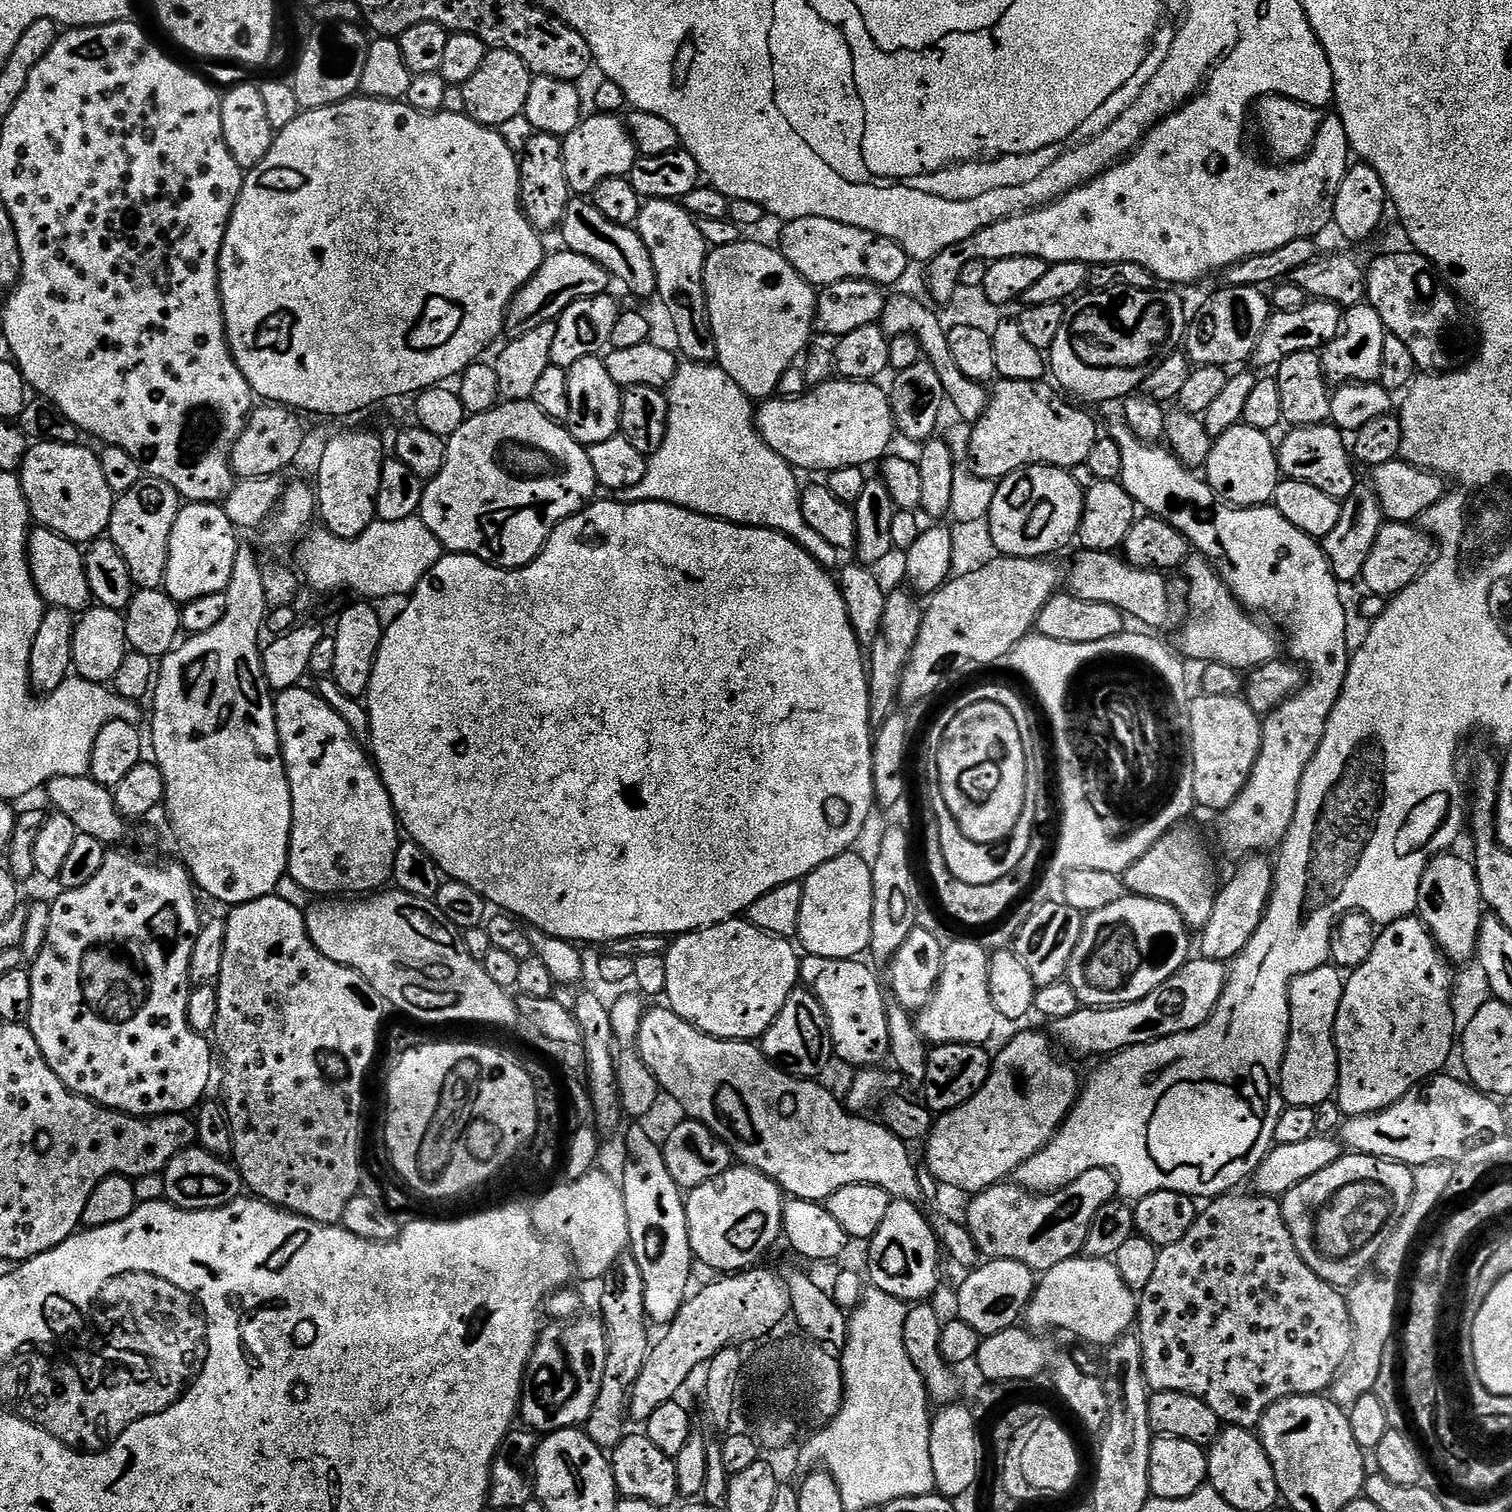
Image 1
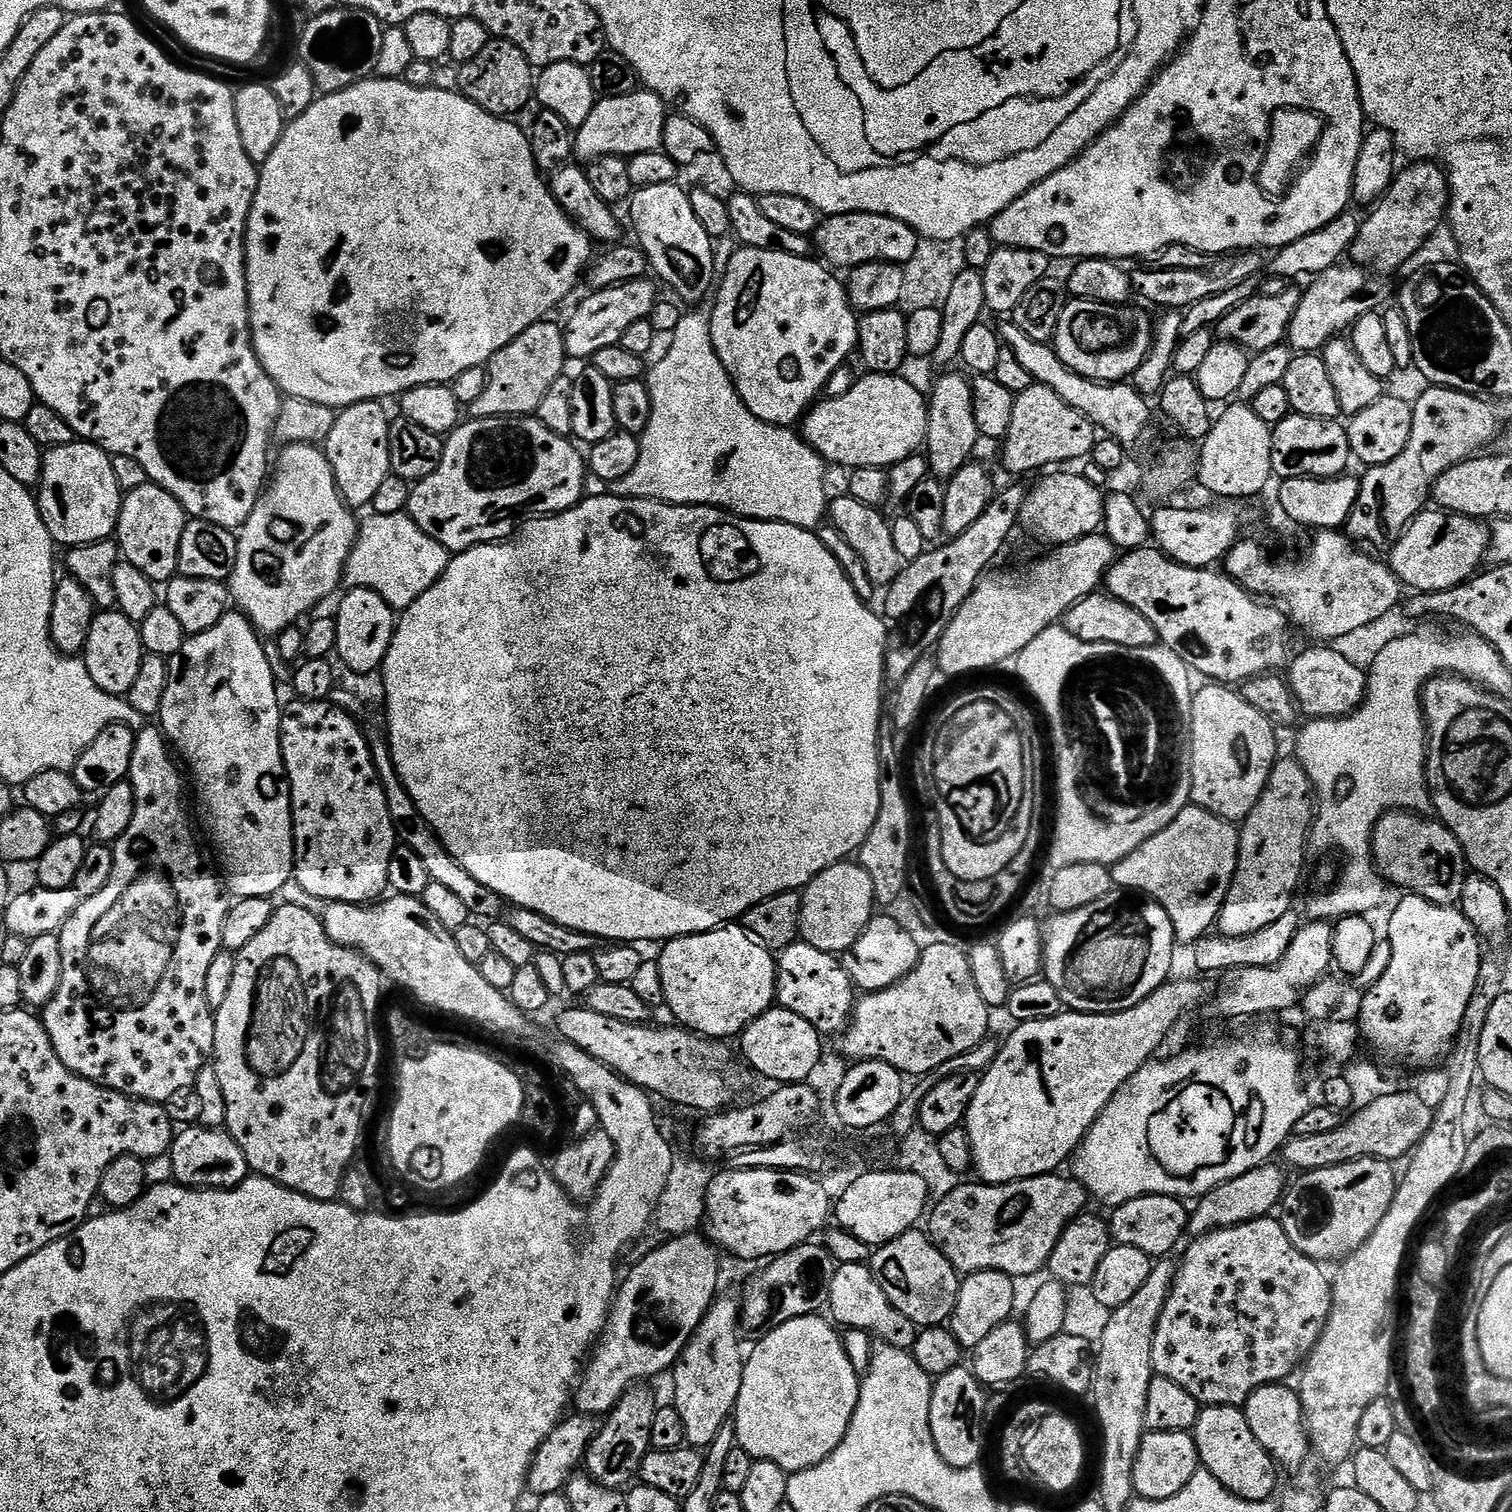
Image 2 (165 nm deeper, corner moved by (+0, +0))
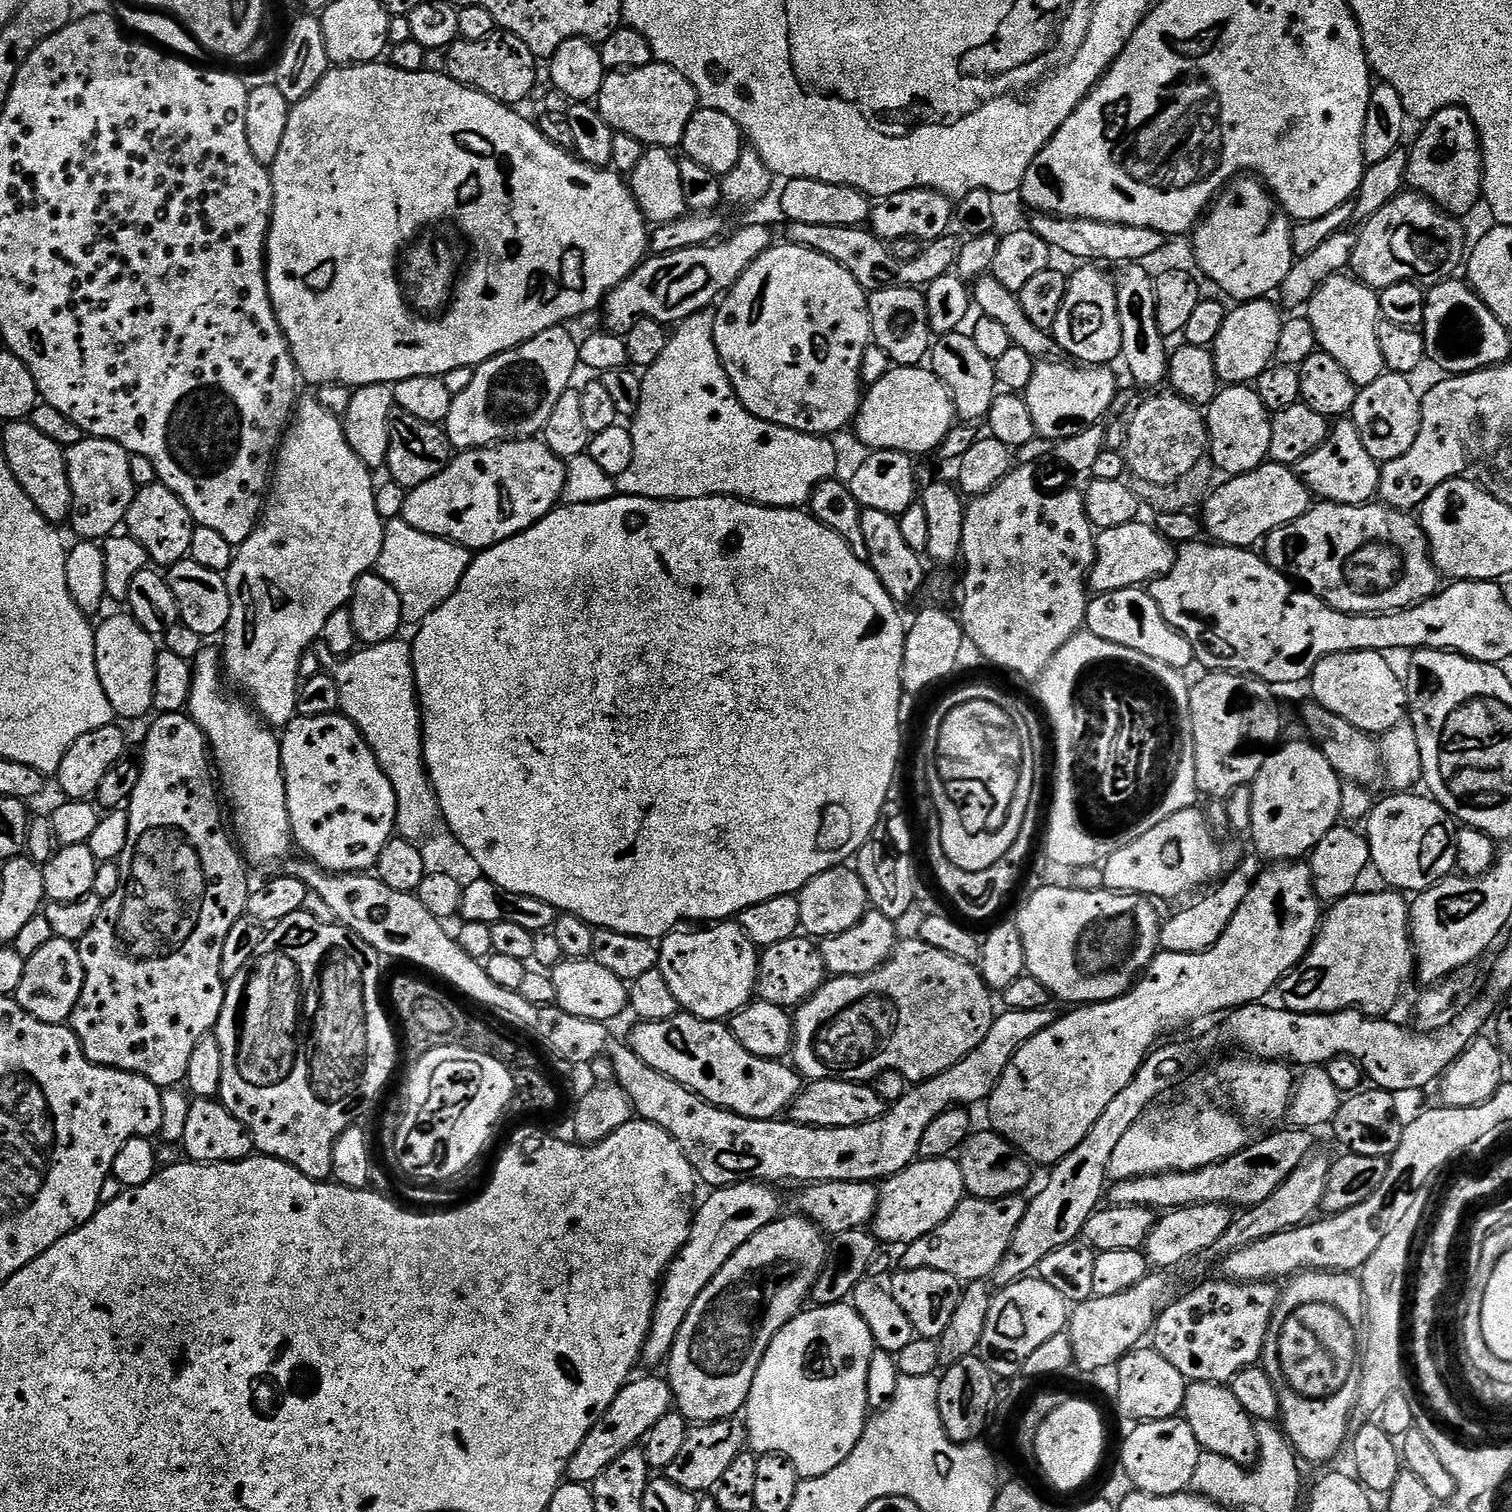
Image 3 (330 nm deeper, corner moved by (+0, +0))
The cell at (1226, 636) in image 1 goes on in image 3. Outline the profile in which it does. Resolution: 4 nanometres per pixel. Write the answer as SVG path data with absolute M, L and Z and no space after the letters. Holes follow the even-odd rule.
M1383 502L1317 503L1302 518L1271 532L1263 541L1262 555L1271 568L1287 574L1337 612L1349 614L1401 612L1429 600L1442 584L1419 519Z

